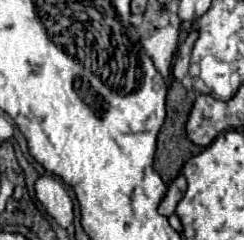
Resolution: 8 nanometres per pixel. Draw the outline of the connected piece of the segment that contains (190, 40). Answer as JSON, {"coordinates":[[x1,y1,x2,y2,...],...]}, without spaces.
{"coordinates":[[191,31,185,42,178,49,174,60,175,63,172,67,172,74,179,81,181,81,188,72,192,47,197,38,198,31]]}

